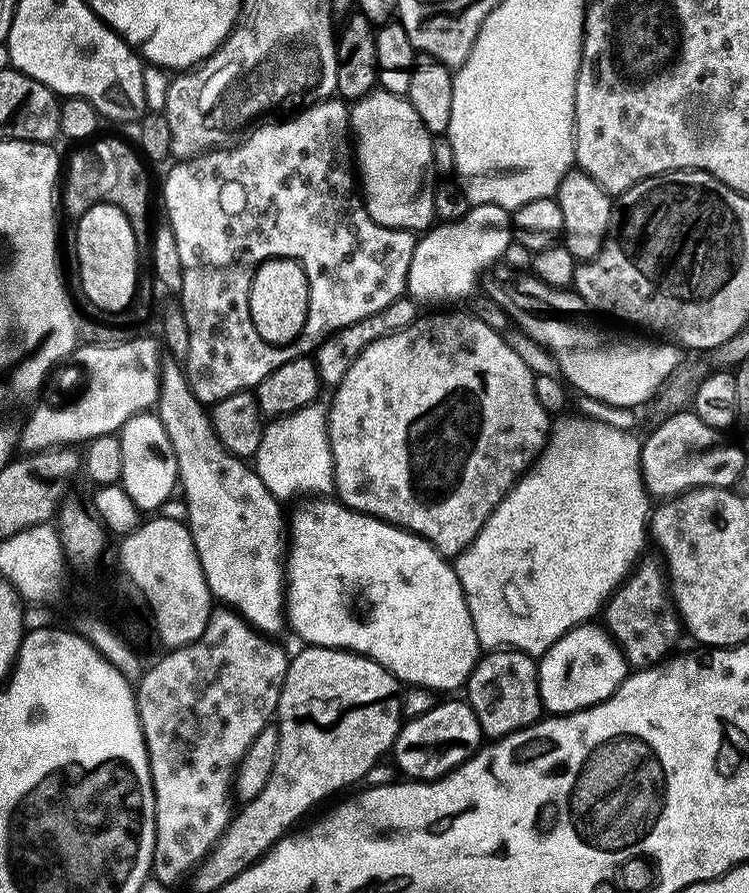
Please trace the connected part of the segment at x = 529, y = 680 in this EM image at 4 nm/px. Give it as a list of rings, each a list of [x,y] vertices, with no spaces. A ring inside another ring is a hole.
[[[496,650],[485,656],[488,657],[477,666],[466,693],[485,737],[492,742],[505,740],[510,734],[518,734],[545,719],[539,663],[525,652],[515,650]]]

